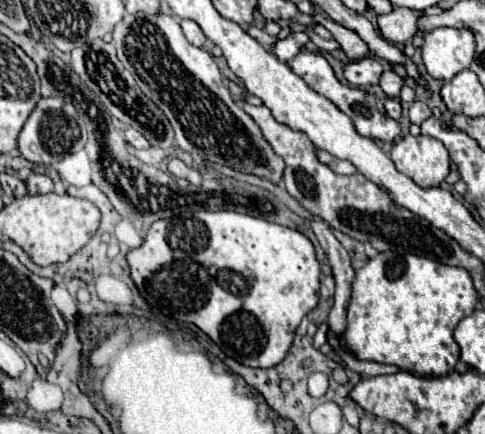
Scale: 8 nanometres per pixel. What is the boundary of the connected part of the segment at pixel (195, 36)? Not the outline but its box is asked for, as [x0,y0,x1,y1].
[181,19,205,47]

